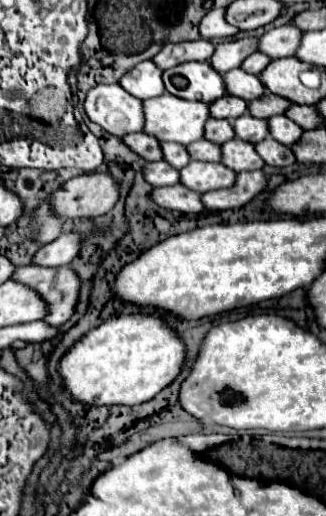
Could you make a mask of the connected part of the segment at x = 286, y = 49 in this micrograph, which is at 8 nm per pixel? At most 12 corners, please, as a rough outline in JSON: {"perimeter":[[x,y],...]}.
{"perimeter":[[281,25],[259,37],[269,59],[291,57],[301,31]]}

